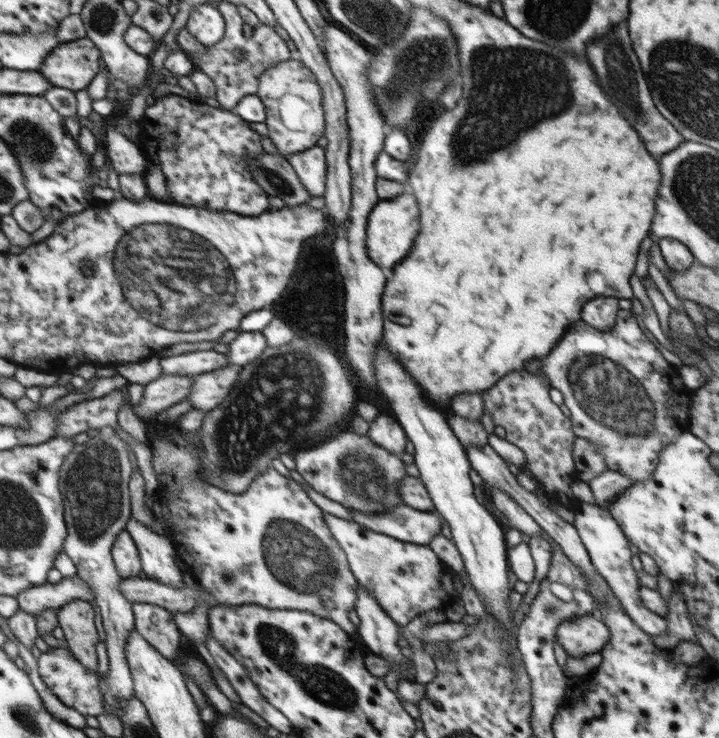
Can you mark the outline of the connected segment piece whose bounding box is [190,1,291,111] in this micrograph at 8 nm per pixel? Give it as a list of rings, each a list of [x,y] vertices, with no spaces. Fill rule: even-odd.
[[[228,1],[219,2],[220,14],[225,20],[225,35],[217,44],[205,46],[207,54],[192,54],[196,68],[207,74],[216,85],[215,98],[224,109],[233,111],[238,101],[246,95],[257,94],[259,76],[273,64],[290,59],[290,50],[282,36],[273,27],[258,23],[251,36],[244,36],[242,28],[245,20],[240,16],[238,7]]]

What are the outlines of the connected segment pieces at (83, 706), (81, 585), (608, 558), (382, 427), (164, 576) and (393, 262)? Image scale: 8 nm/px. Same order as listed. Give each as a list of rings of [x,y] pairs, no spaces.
[[[61,642],[60,647],[51,648],[37,659],[38,672],[46,688],[55,694],[60,702],[68,708],[77,710],[84,716],[98,716],[103,713],[105,702],[99,687],[99,677],[96,671],[88,670],[75,659],[75,655],[67,647],[66,642]]]
[[[77,574],[56,584],[28,586],[18,596],[19,608],[35,616],[47,609],[57,612],[74,600],[95,600],[92,587]]]
[[[580,502],[575,510],[573,525],[577,528],[578,534],[589,552],[591,563],[595,570],[603,576],[609,584],[611,592],[622,604],[624,611],[630,618],[646,633],[651,636],[666,635],[666,619],[659,614],[651,612],[642,605],[639,597],[639,583],[636,570],[632,567],[632,550],[628,543],[628,537],[614,520],[608,508],[593,503]]]
[[[382,413],[382,416],[377,416],[369,423],[368,435],[378,446],[389,450],[392,454],[400,456],[405,449],[410,449],[404,429],[388,414]]]
[[[131,516],[125,528],[134,539],[141,560],[141,569],[150,580],[181,588],[188,579],[184,578],[177,565],[177,552],[169,538],[148,528],[138,518]]]
[[[408,188],[402,194],[396,195],[396,198],[380,200],[370,211],[366,227],[365,241],[369,259],[381,269],[392,269],[409,253],[418,230],[420,230],[420,212],[416,198]]]

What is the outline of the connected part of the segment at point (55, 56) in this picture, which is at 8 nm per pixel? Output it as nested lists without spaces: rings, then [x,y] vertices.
[[[88,38],[60,43],[42,61],[38,72],[53,86],[84,90],[100,71],[101,52]]]

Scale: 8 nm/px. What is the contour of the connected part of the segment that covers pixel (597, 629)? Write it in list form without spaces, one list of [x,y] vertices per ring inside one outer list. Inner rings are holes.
[[[585,614],[558,625],[555,640],[567,656],[583,658],[587,654],[601,652],[610,640],[609,626],[595,614]]]

